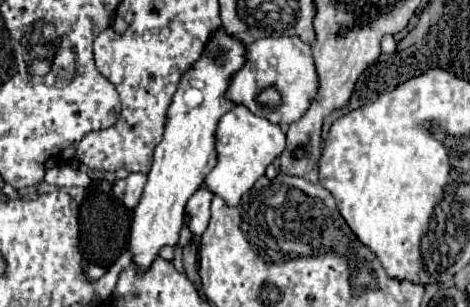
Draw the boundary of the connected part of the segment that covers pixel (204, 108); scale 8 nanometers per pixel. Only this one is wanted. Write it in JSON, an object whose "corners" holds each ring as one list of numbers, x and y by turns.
{"corners":[[220,29,206,45,200,61,194,63,194,67,182,77,178,85,178,91,168,109,164,139,154,149,148,183,144,187,140,203,134,209,128,251,138,275,144,275,148,271,148,267,160,255,162,247,178,245,180,229,184,225,184,207,216,165,214,131,218,119,232,109,232,103,228,103,226,99,228,79,230,73,238,71,242,65,244,43]]}

